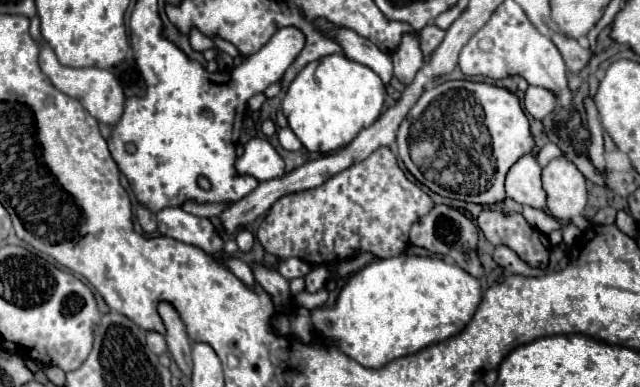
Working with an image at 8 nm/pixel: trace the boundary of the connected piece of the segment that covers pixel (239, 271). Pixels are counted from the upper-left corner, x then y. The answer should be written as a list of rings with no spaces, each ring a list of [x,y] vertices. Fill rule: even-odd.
[[[227,257],[227,267],[249,287],[249,289],[255,289],[255,277],[253,277],[253,271],[247,263],[235,259],[235,257]]]

